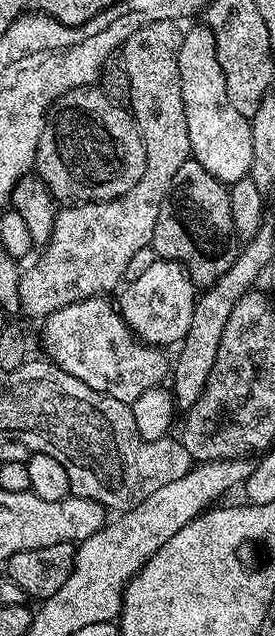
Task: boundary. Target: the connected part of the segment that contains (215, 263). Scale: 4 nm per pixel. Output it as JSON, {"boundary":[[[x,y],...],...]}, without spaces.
{"boundary":[[[190,159],[177,170],[177,175],[173,178],[171,189],[167,191],[167,197],[163,200],[161,214],[157,214],[157,226],[153,230],[153,238],[150,247],[155,249],[155,255],[161,260],[172,260],[182,266],[189,275],[191,281],[200,289],[206,290],[211,285],[218,282],[223,274],[234,264],[238,258],[241,241],[235,234],[233,226],[233,213],[229,206],[228,185],[223,184],[201,162]]]}

